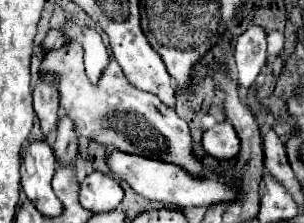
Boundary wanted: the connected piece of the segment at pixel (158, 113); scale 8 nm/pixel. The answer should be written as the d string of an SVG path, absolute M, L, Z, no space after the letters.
M69 37L63 47L45 53L39 71L41 77L53 75L55 87L59 91L59 107L61 111L67 111L67 117L75 123L75 133L81 137L97 141L109 149L119 149L123 153L179 163L179 167L187 167L187 171L193 175L203 175L205 169L193 155L193 139L189 135L187 123L179 119L175 111L163 105L157 95L131 85L113 57L111 65L107 65L107 71L103 71L99 77L99 83L91 83L87 81L83 67L83 47Z

